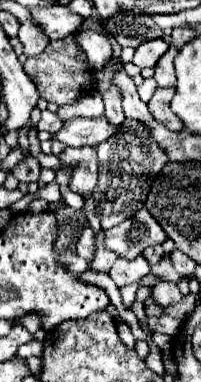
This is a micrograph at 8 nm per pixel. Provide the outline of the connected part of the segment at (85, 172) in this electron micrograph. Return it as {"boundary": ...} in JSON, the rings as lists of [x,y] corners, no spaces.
{"boundary":[[[54,139],[52,153],[66,164],[76,166],[76,174],[72,174],[70,190],[80,196],[90,196],[98,182],[98,158],[94,148],[66,148]]]}

